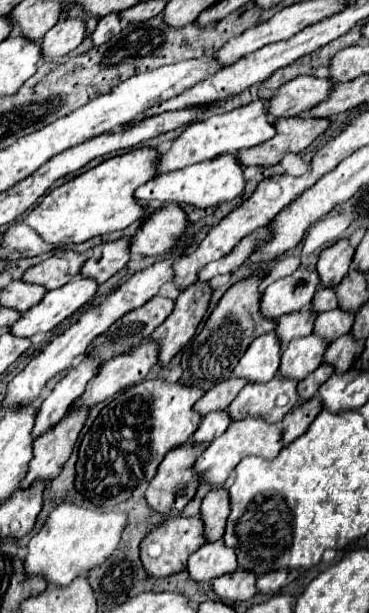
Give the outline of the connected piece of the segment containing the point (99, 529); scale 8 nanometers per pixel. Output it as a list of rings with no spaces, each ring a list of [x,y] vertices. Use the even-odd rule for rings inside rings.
[[[63,503],[59,507],[55,507],[51,511],[51,515],[47,517],[45,527],[31,537],[29,547],[27,547],[27,557],[23,561],[23,569],[25,575],[29,577],[43,577],[49,587],[67,587],[75,581],[75,577],[81,577],[85,573],[89,573],[91,569],[103,565],[103,561],[107,561],[107,557],[111,557],[111,553],[117,549],[117,543],[121,539],[121,531],[127,525],[127,517],[125,513],[97,513],[97,511],[89,511],[85,507],[79,505],[71,505],[71,503]]]

